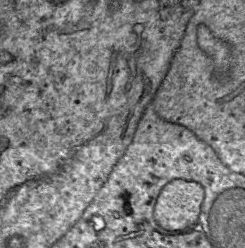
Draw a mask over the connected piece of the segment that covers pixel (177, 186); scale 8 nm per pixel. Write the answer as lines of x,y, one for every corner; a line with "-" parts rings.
183,179
168,183
161,191
154,211
157,224
169,232
184,231
196,221
204,200
204,188

